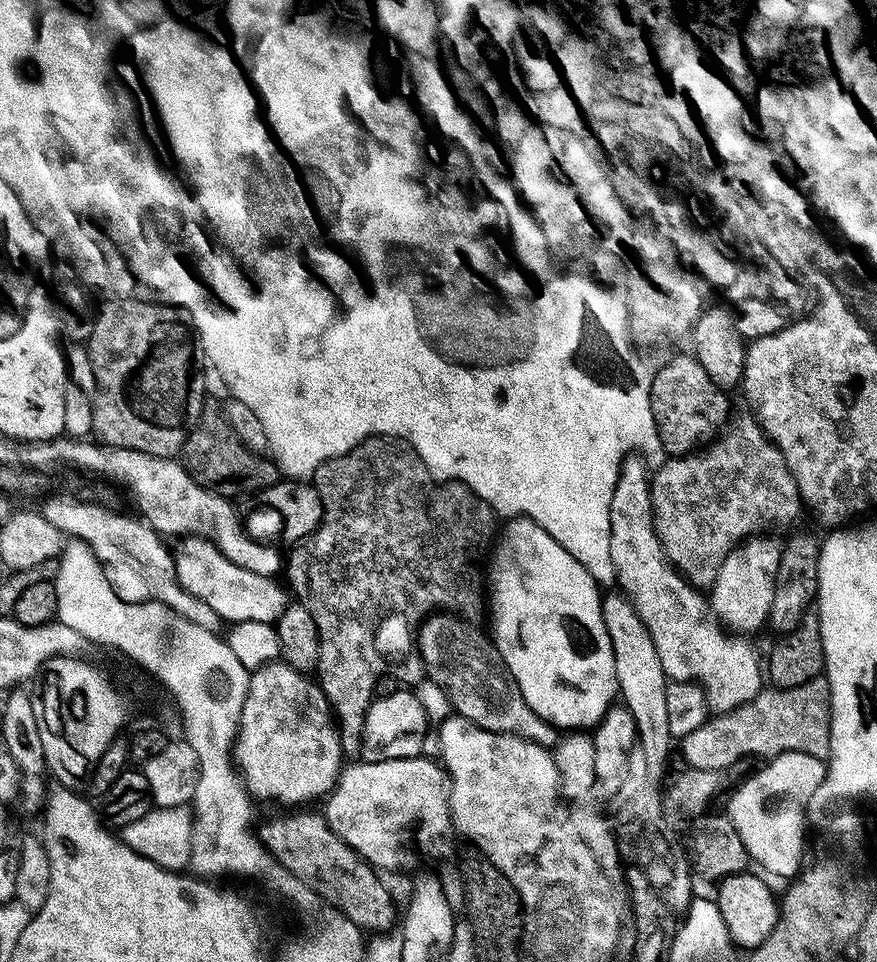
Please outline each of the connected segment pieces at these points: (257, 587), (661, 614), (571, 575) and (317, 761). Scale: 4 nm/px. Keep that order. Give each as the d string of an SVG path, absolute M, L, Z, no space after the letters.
M187 535L177 542L180 543L174 546L173 555L178 580L182 589L188 591L192 596L198 597L204 604L210 606L215 613L219 614L223 621L230 624L242 621L272 624L284 613L290 600L289 597L286 598L287 591L285 587L282 584L280 586L277 583L277 579L254 574L254 572L250 572L250 570L244 570L244 568L236 566L234 562L230 562L230 560L220 552L219 548L211 539L203 535Z
M639 454L625 456L610 502L610 558L614 562L615 583L624 587L621 588L623 595L631 600L638 618L642 618L654 644L654 650L658 652L658 662L662 664L665 677L672 682L698 682L704 690L704 703L709 709L716 714L727 714L748 700L753 700L762 690L762 660L756 657L756 652L748 641L751 639L727 631L716 619L705 593L689 584L665 558L652 525L650 468L644 464L647 464L645 457Z
M513 516L505 524L508 525L505 528L503 525L499 529L498 539L491 549L490 559L486 564L486 592L490 597L490 616L492 612L491 640L495 644L501 659L504 660L504 667L513 676L522 698L526 698L526 702L530 706L530 710L534 710L534 714L538 714L545 722L557 729L564 728L560 730L591 729L599 724L600 719L604 717L609 708L613 707L614 697L618 692L616 675L614 674L613 650L610 646L610 634L606 630L606 622L604 621L602 591L600 592L599 586L596 585L597 577L588 572L586 566L582 566L582 562L578 562L578 558L574 558L574 554L570 554L570 550L566 550L557 540L550 538L550 534L546 534L546 530L542 530L542 526L538 526L538 522L534 522L530 517Z
M271 662L253 671L240 714L238 735L232 745L232 756L235 767L242 773L242 783L249 797L257 801L277 800L280 804L308 806L319 796L327 797L335 788L340 774L342 745L328 700L319 683L303 672L295 672L283 662Z

